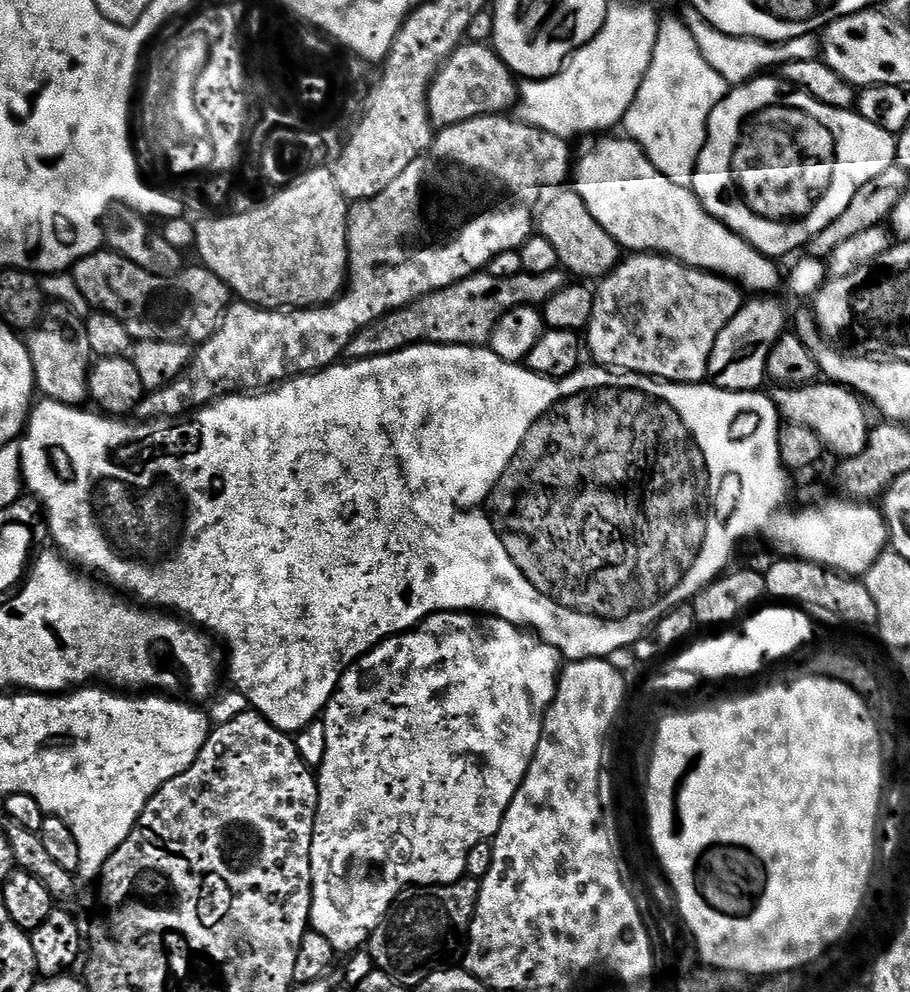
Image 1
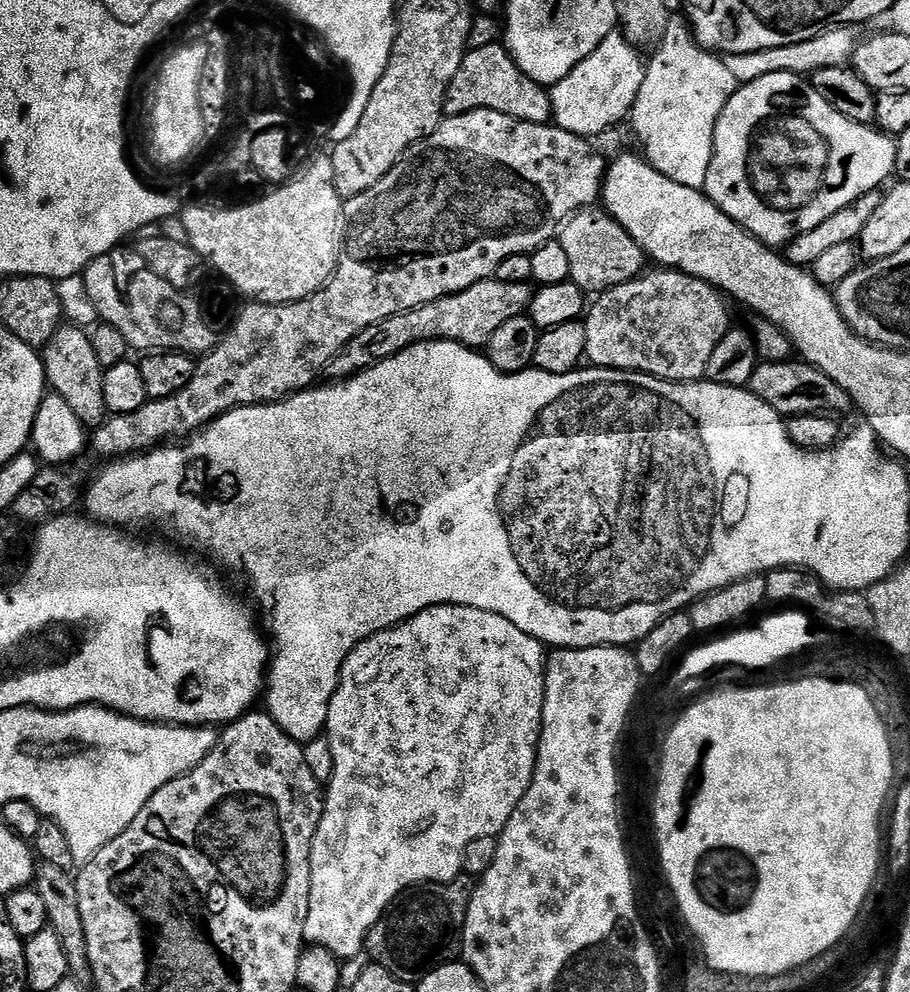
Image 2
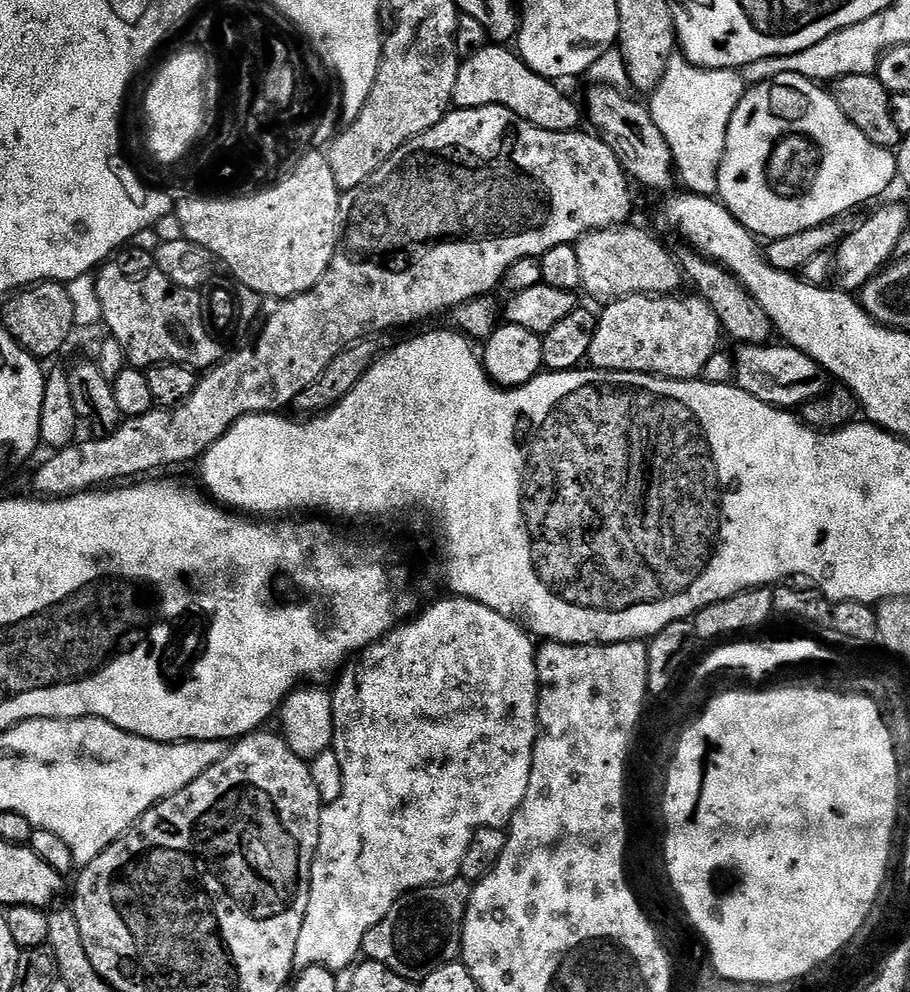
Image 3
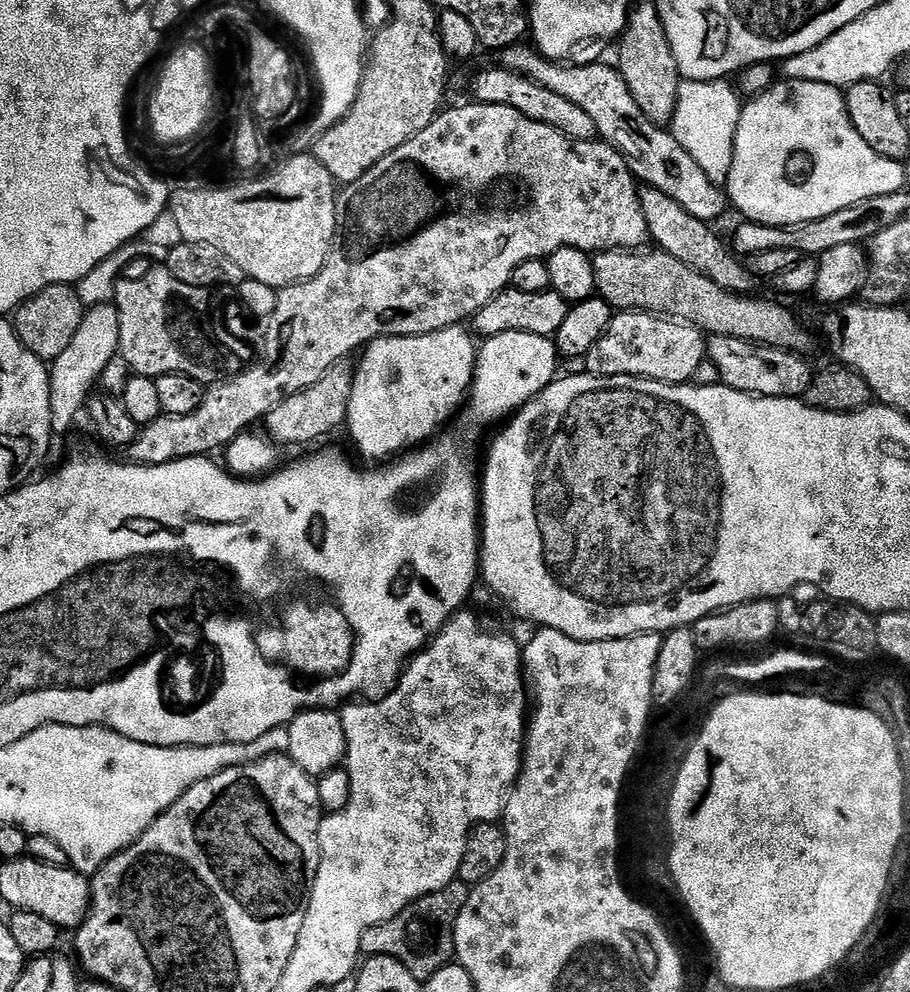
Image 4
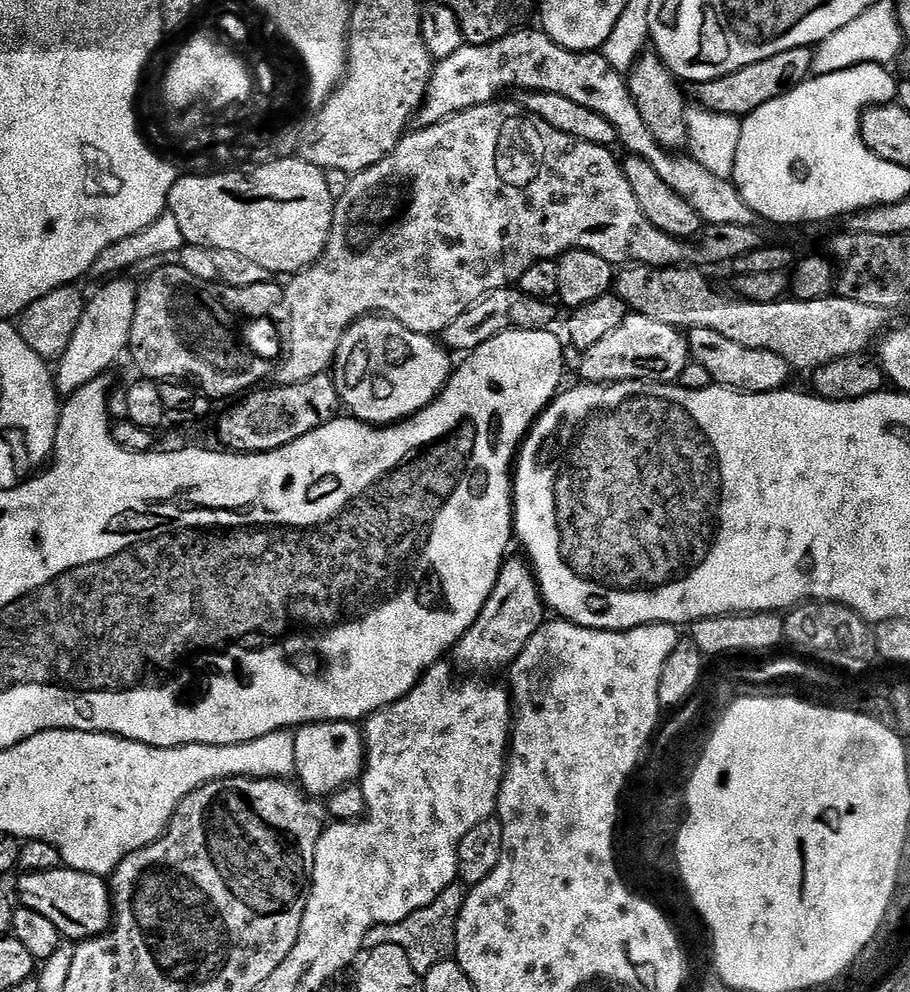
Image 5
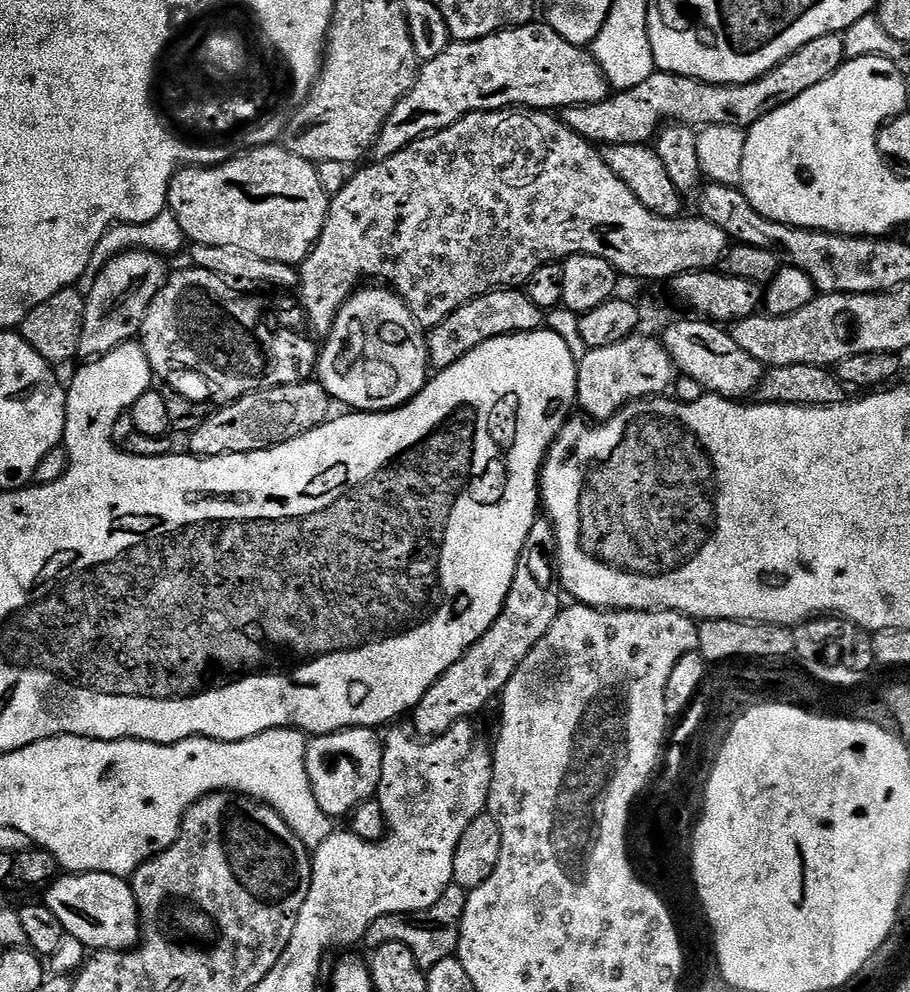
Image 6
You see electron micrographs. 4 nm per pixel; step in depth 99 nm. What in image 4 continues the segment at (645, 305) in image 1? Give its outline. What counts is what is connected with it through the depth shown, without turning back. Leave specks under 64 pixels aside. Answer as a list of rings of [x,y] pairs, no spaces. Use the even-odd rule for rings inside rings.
[[[617,311],[608,332],[588,351],[587,371],[598,376],[641,376],[664,384],[686,384],[706,359],[706,336],[691,324],[651,312]]]

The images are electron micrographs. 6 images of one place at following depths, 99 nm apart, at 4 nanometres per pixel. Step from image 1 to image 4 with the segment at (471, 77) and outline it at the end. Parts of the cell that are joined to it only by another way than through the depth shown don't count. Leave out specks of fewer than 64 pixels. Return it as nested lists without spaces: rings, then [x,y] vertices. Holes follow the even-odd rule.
[[[497,66],[478,73],[472,82],[472,92],[477,103],[510,106],[524,117],[566,134],[569,140],[597,139],[594,122],[590,119],[590,114],[582,110],[582,106],[570,102],[570,98],[562,98],[562,94],[554,94],[554,90],[546,90],[546,86],[538,86],[506,67]]]

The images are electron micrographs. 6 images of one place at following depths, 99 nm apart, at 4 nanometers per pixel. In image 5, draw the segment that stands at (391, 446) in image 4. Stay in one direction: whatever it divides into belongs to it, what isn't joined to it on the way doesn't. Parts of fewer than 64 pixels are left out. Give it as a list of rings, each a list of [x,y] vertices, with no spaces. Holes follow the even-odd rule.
[[[373,314],[356,320],[346,330],[336,351],[334,379],[343,407],[349,408],[355,419],[373,426],[391,426],[434,403],[453,371],[453,357],[443,343],[414,334],[389,316]]]

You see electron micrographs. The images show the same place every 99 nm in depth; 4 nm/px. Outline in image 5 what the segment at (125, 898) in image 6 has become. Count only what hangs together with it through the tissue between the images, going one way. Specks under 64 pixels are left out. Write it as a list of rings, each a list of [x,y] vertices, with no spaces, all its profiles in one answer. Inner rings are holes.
[[[61,866],[58,870],[30,872],[19,878],[15,892],[18,900],[20,895],[19,903],[54,922],[65,941],[92,940],[112,927],[112,897],[105,877]]]

